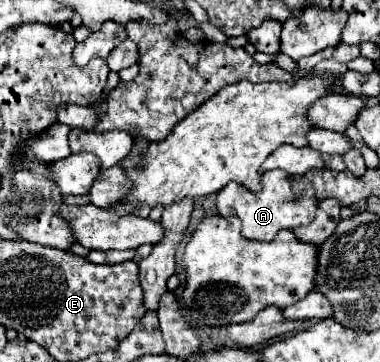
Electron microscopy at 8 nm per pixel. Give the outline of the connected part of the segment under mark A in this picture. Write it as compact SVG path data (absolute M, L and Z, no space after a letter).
M273 169L273 171L265 171L261 185L263 189L259 193L253 193L245 187L239 187L235 183L223 187L217 195L217 209L223 217L237 217L243 223L243 235L247 239L259 239L259 241L273 241L275 235L281 229L295 229L299 225L309 225L315 219L315 211L317 211L317 197L313 188L306 189L299 197L297 203L291 201L291 181L293 177L287 171L281 169Z

